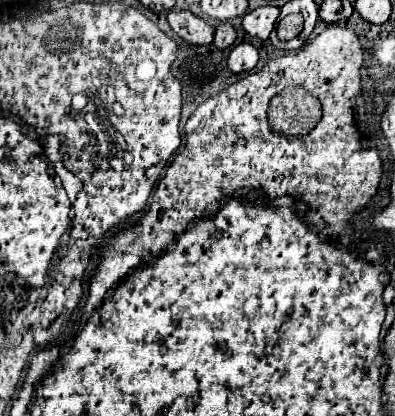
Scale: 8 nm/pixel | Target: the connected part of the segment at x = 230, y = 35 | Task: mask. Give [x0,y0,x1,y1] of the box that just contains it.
[213,23,237,49]

